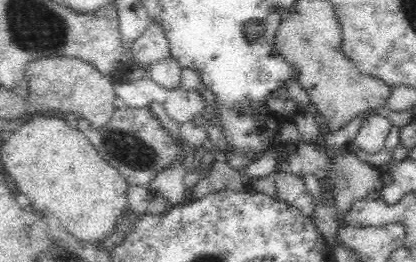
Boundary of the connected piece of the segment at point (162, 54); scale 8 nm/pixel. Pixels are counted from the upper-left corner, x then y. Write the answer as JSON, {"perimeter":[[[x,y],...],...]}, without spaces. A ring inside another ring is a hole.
{"perimeter":[[[149,23],[145,32],[133,43],[133,61],[144,68],[160,63],[171,57],[169,43],[165,31],[157,23]]]}

